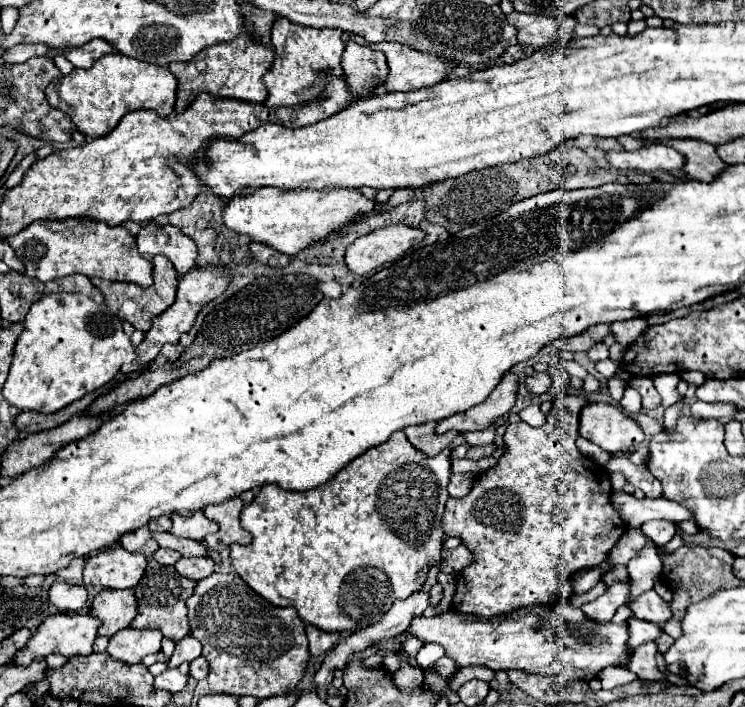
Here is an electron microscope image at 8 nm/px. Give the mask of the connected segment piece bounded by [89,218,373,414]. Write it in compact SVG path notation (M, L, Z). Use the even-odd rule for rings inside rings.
M369 218L369 222L355 224L347 234L343 234L327 244L319 244L319 246L299 252L291 260L291 264L285 268L263 266L263 276L259 276L259 280L255 280L255 284L247 284L247 288L243 288L243 292L235 294L235 292L225 290L219 298L209 302L199 312L201 324L197 330L197 338L189 348L185 348L185 352L181 354L181 358L177 362L165 362L165 366L145 370L145 372L137 374L137 378L125 380L115 390L111 390L105 396L101 396L99 400L95 400L95 404L91 404L91 408L89 408L89 412L101 414L101 412L109 412L125 402L145 398L163 384L169 384L191 372L199 372L199 370L207 368L211 364L211 360L235 356L241 350L251 350L257 344L263 344L263 342L283 334L285 330L295 326L301 318L305 318L315 308L315 304L317 304L315 300L319 298L317 284L333 278L333 270L347 270L347 266L345 266L347 246L353 244L363 234L369 234L371 230L373 230L373 220Z

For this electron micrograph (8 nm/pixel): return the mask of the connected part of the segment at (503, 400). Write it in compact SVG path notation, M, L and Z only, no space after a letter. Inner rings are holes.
M507 372L503 380L495 386L495 390L487 396L485 402L455 416L449 416L447 420L439 420L435 432L445 434L449 430L457 430L457 432L485 430L487 426L493 424L493 420L505 416L513 408L515 394L517 394L517 376Z

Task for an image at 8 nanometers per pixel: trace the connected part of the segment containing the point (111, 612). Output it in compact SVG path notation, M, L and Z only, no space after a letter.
M101 590L93 606L89 610L91 616L101 620L99 636L113 636L115 632L129 628L131 620L135 618L137 604L133 590Z

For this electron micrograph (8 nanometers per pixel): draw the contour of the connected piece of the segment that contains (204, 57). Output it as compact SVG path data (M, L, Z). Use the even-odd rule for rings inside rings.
M245 28L235 40L219 42L211 48L203 48L189 62L171 62L167 66L167 70L177 78L175 112L183 112L201 92L207 92L207 94L213 94L219 98L265 102L267 90L265 90L261 78L267 72L267 68L271 66L273 56L275 56L273 46L257 42L255 36L251 36L251 32Z

